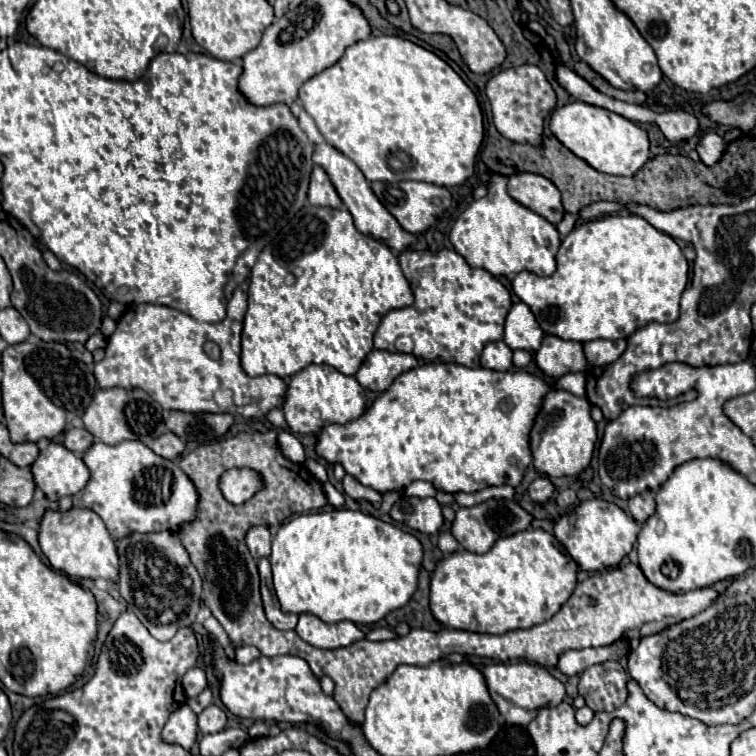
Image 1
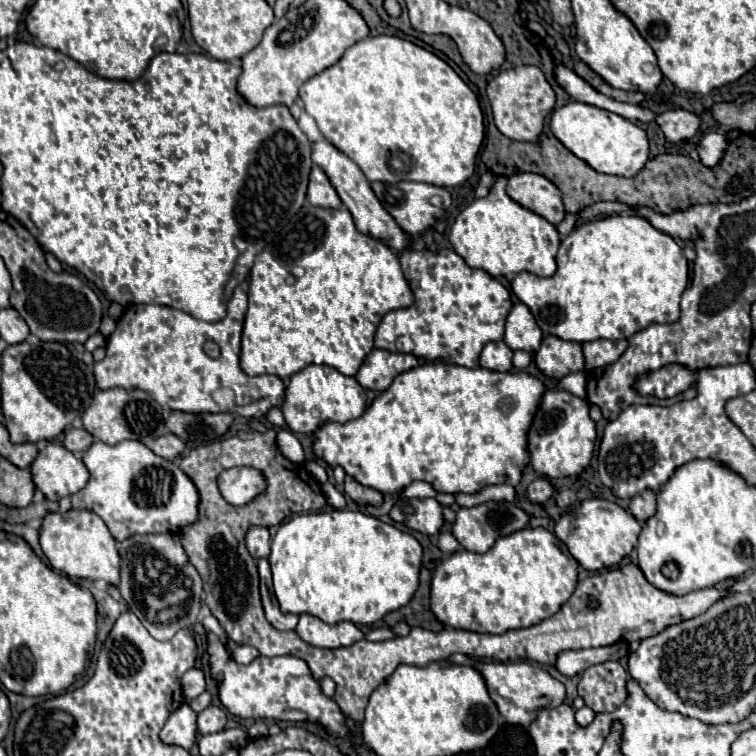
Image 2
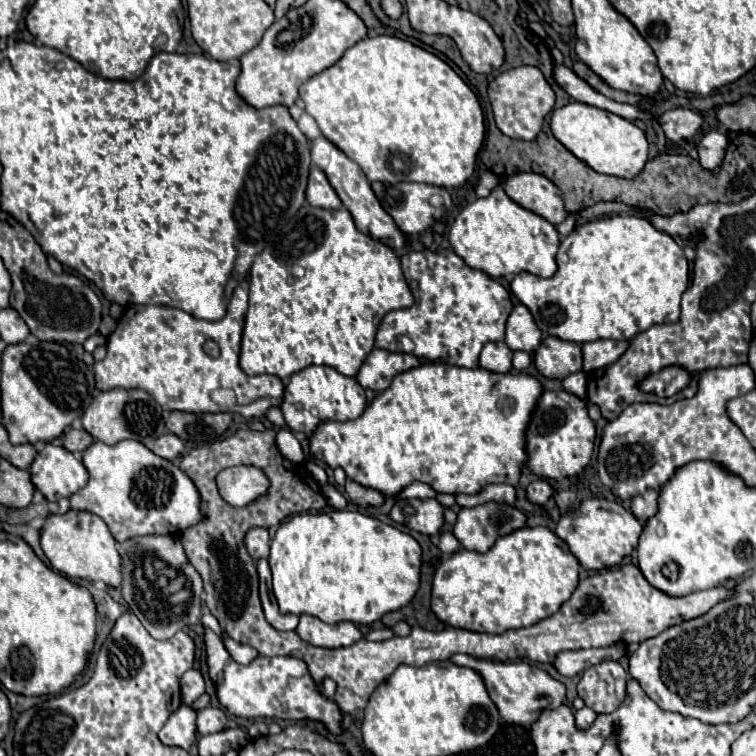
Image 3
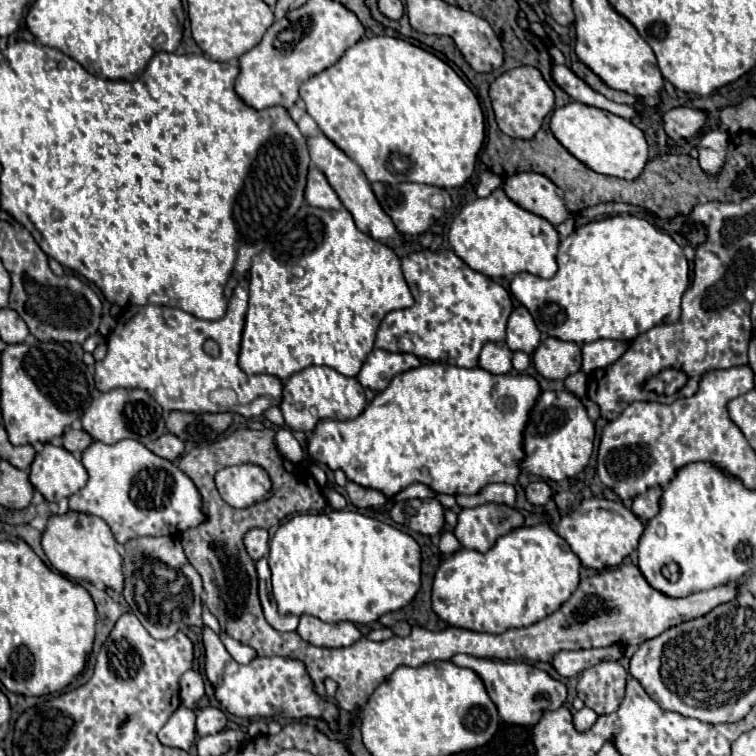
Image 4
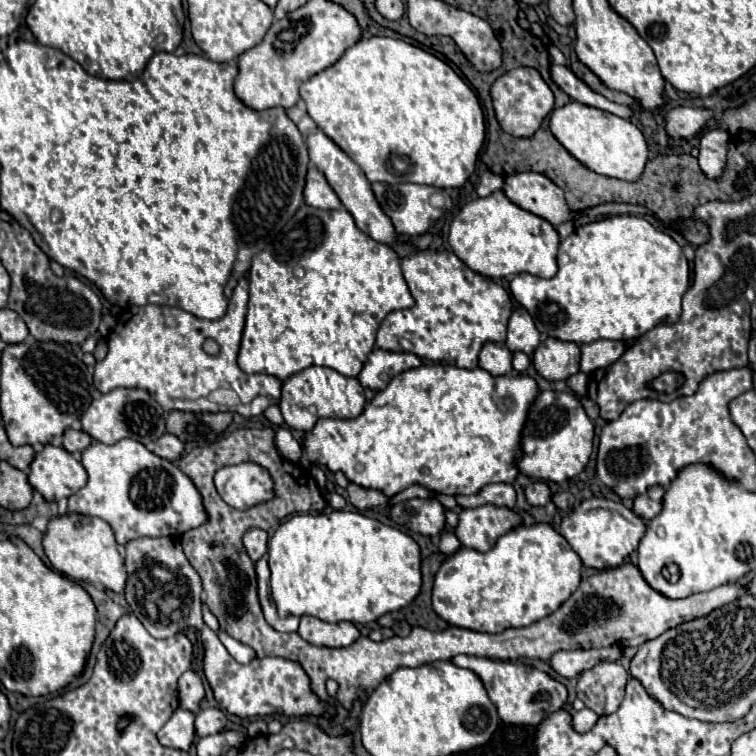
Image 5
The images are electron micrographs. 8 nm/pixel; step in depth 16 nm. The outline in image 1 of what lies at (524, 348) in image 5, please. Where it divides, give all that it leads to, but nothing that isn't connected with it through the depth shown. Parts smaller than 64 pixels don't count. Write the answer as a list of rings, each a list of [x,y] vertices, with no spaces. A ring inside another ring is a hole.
[[[514,302],[506,322],[504,322],[504,342],[516,350],[528,350],[536,352],[540,348],[540,342],[544,338],[542,328],[536,324],[536,318],[532,316],[532,310],[524,302]]]

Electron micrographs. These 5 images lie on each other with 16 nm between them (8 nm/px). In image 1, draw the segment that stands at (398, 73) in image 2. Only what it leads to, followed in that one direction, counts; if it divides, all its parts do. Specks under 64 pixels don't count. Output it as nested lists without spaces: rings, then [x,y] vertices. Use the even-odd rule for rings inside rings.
[[[372,36],[348,46],[334,66],[302,84],[300,100],[324,140],[348,156],[368,182],[422,180],[438,186],[458,186],[474,174],[476,154],[484,138],[478,100],[448,62],[406,38]]]

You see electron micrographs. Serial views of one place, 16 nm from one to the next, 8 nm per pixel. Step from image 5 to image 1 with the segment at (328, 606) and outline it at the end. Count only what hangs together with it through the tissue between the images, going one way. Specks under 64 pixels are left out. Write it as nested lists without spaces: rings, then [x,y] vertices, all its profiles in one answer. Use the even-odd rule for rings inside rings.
[[[332,510],[316,514],[296,514],[280,526],[272,540],[274,592],[284,612],[314,614],[324,622],[350,620],[356,624],[374,624],[388,612],[402,608],[418,588],[422,566],[422,544],[416,536],[382,522],[358,510]]]

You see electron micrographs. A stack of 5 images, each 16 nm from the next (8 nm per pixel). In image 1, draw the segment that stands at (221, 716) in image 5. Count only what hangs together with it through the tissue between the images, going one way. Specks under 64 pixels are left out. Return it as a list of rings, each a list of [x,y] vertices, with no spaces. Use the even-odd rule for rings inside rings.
[[[210,704],[198,714],[198,728],[202,734],[220,732],[224,730],[224,726],[226,726],[226,712],[214,704]]]

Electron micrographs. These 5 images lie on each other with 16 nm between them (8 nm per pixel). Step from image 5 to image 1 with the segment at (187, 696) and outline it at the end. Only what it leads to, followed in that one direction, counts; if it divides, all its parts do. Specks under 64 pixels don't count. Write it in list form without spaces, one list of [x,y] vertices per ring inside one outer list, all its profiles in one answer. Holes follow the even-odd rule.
[[[190,668],[190,670],[184,674],[182,686],[184,686],[184,692],[186,692],[186,696],[188,696],[188,698],[198,696],[198,694],[208,686],[206,672],[204,672],[202,668]]]

